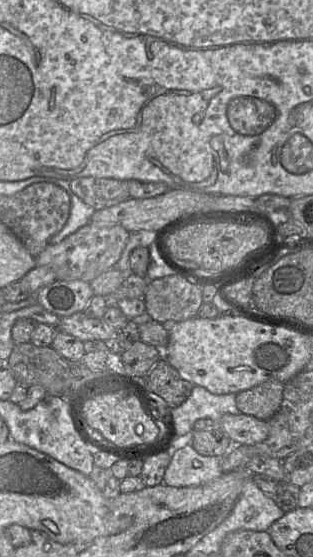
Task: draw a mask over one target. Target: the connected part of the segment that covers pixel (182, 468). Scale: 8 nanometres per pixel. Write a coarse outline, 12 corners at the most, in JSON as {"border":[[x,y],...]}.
{"border":[[187,444],[173,452],[162,484],[189,487],[223,474],[218,456]]}

